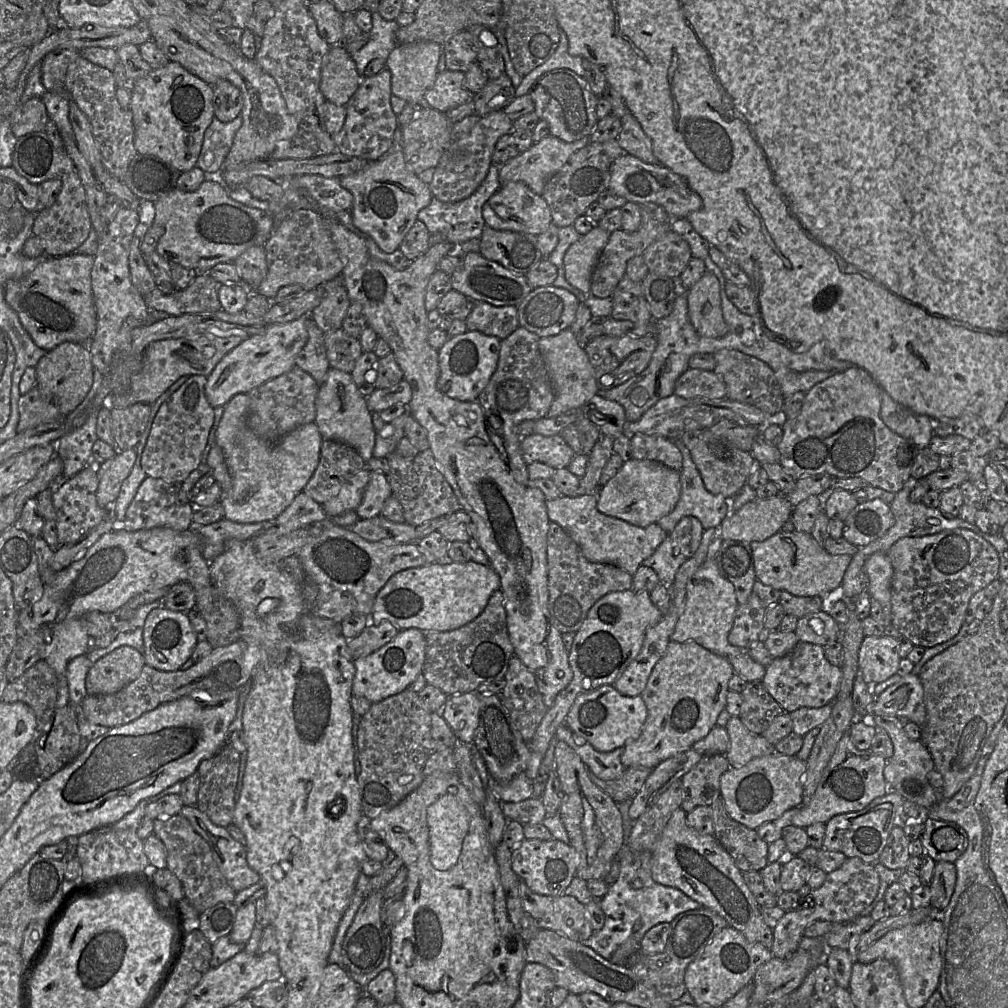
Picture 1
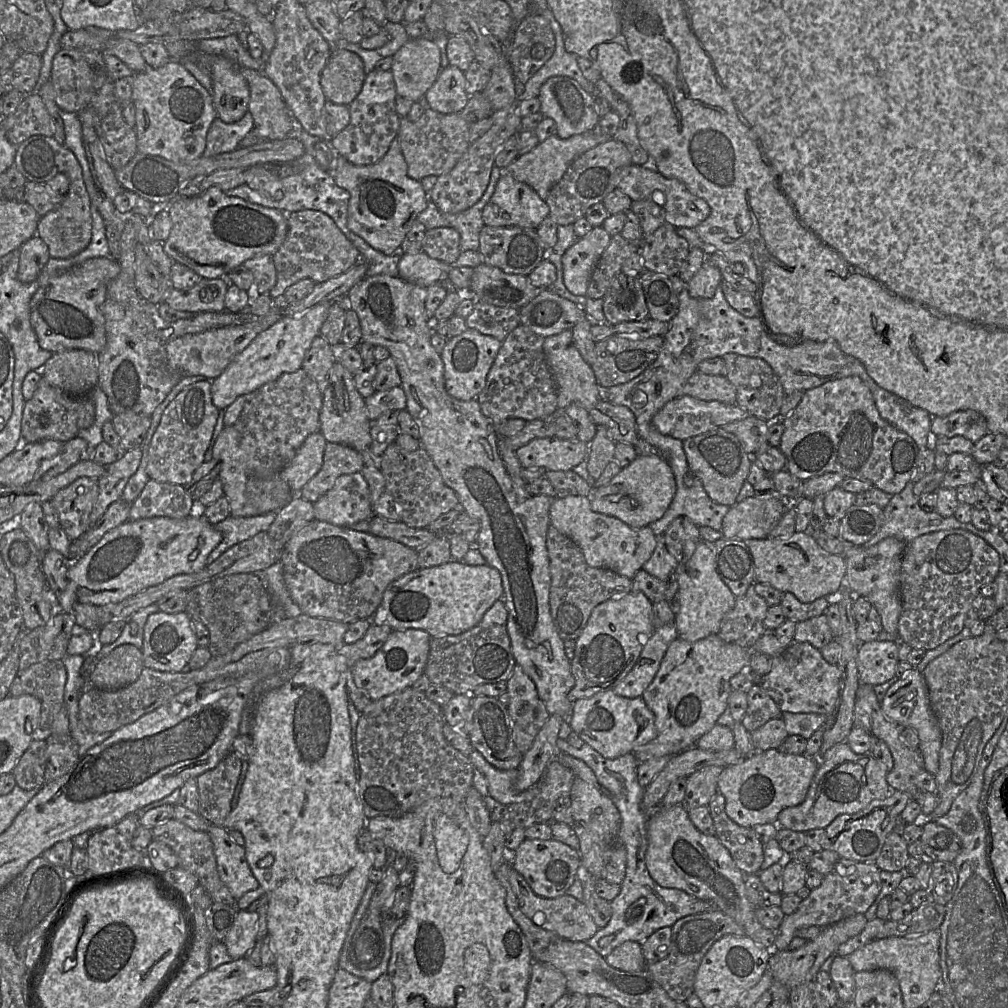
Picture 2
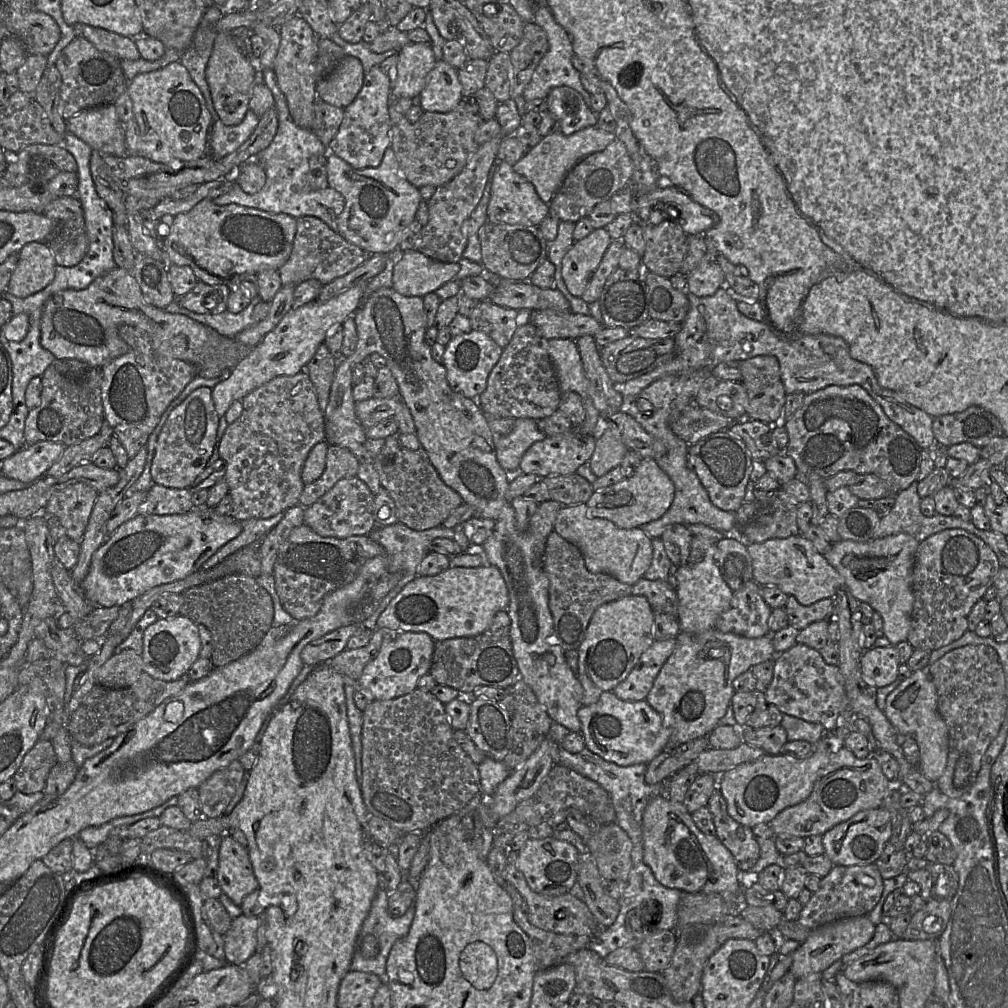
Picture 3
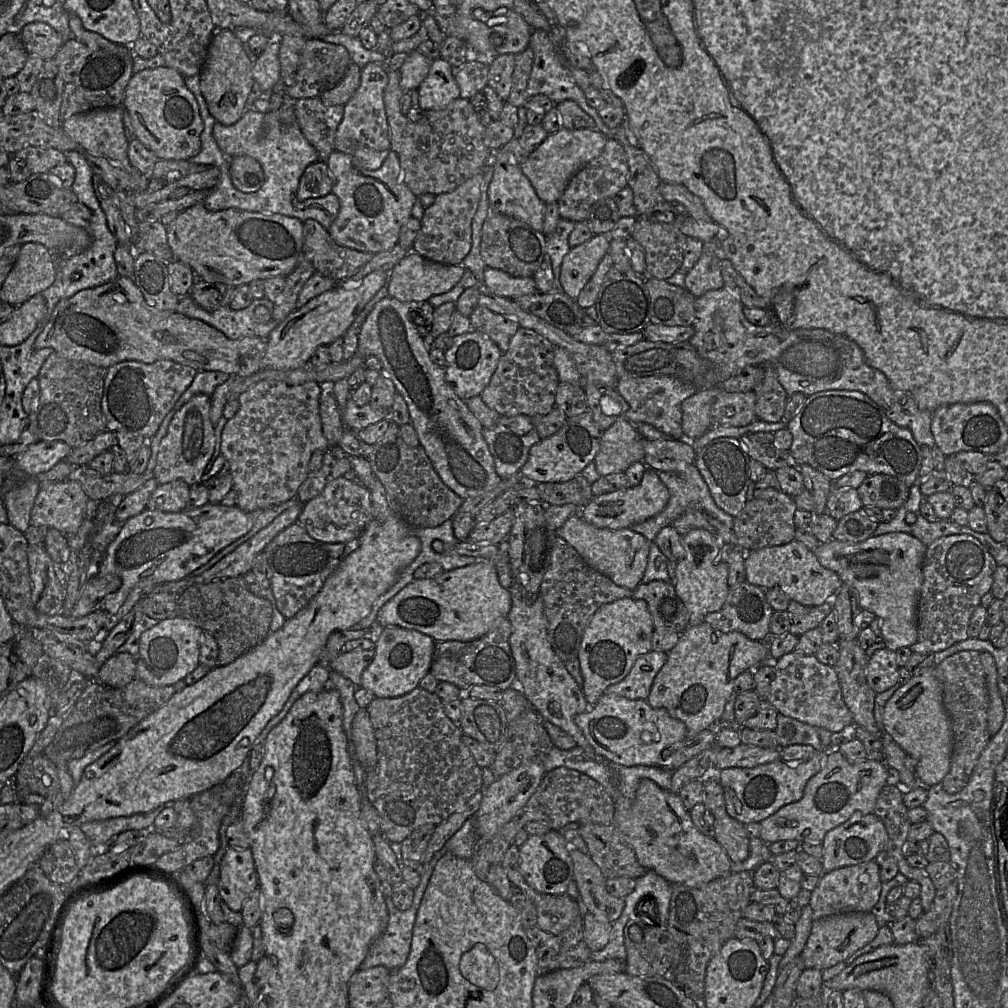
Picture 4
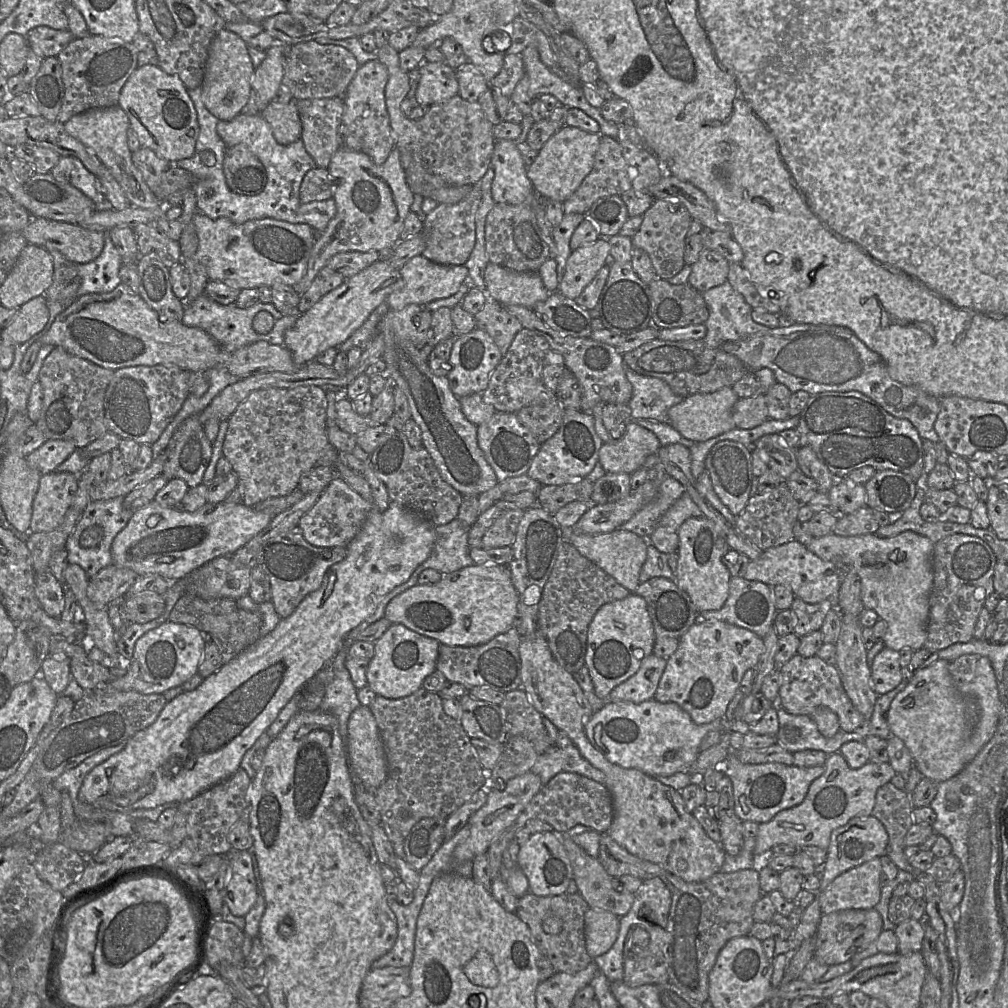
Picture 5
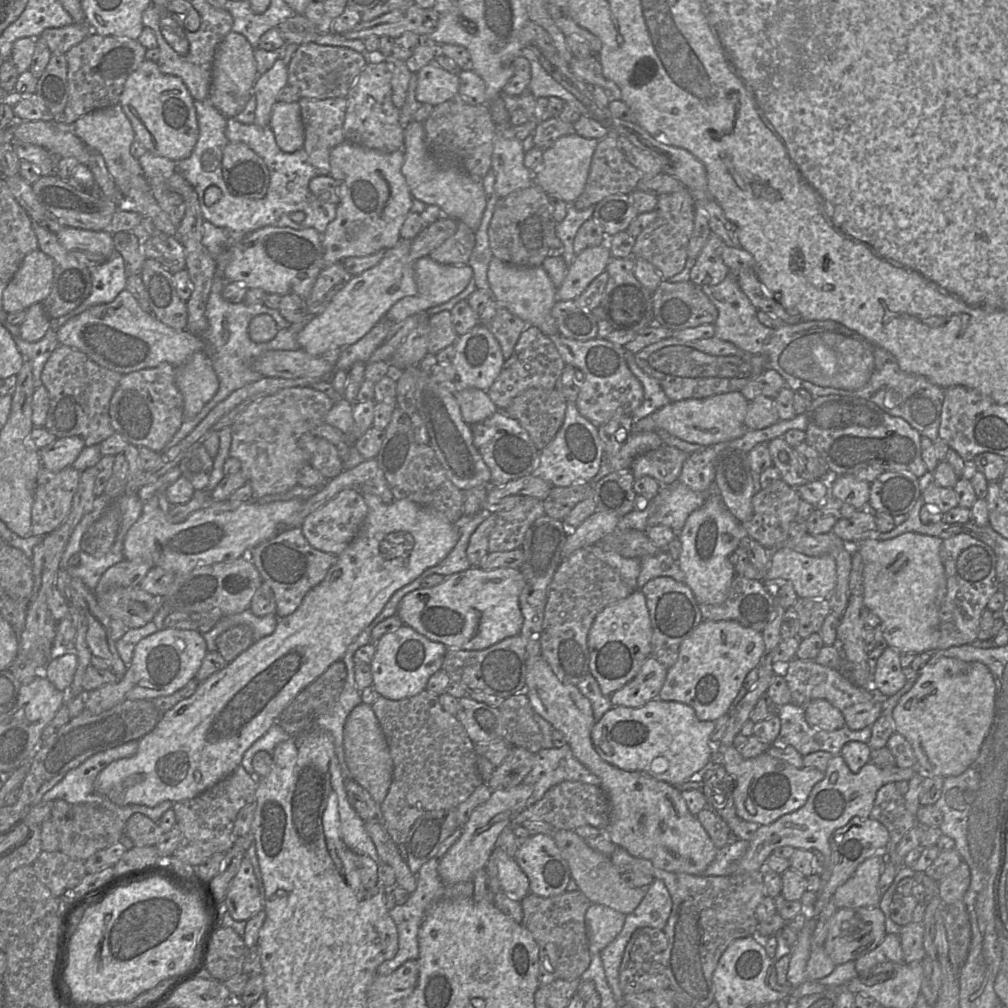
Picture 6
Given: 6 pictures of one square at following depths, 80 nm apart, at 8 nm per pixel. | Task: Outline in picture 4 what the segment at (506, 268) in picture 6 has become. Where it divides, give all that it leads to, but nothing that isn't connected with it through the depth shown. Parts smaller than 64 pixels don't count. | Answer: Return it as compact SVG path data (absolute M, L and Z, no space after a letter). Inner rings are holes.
M490 267L484 270L484 284L494 294L510 299L538 291L533 277L514 277Z

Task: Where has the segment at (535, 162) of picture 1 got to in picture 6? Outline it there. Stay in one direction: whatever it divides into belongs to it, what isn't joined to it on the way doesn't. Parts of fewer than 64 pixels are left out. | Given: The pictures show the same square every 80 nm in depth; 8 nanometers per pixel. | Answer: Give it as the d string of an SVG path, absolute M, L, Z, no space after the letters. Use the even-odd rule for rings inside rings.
M576 133L559 138L550 148L543 151L542 163L533 173L533 183L539 185L549 196L566 203L574 203L585 187L597 143L596 139L587 139Z

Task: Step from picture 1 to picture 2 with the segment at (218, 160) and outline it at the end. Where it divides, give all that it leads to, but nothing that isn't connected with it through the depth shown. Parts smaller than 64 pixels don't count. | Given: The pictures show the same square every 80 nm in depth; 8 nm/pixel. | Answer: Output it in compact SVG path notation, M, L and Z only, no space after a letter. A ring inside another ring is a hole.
M248 111L239 121L231 124L224 123L216 115L207 132L206 147L202 156L212 157L233 152L253 128L253 117Z

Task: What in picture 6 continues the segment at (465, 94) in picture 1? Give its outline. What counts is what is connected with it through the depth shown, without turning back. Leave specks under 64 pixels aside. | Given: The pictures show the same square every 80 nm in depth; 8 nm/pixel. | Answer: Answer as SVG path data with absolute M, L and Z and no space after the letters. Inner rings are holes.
M431 62L418 71L416 100L433 106L441 104L459 91L459 77Z

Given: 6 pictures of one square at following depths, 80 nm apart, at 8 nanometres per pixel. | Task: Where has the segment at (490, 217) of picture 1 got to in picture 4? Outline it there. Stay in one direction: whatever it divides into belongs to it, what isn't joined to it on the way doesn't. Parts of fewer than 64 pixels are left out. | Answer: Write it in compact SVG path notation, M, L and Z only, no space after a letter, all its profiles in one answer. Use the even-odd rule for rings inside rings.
M504 149L493 153L494 175L488 189L490 211L526 222L533 229L543 231L546 204L538 197L530 180L522 172L512 154Z

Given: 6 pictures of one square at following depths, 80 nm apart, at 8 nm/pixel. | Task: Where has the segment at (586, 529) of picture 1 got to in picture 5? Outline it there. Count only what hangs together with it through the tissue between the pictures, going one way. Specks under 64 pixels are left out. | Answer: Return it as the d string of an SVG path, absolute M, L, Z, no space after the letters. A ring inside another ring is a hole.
M562 527L562 531L563 530L563 540L566 539L582 556L589 559L607 574L612 576L631 594L635 594L640 584L640 571L647 557L647 549L650 545L649 539L638 536L633 532L620 529L596 535L576 534L573 532L573 528Z

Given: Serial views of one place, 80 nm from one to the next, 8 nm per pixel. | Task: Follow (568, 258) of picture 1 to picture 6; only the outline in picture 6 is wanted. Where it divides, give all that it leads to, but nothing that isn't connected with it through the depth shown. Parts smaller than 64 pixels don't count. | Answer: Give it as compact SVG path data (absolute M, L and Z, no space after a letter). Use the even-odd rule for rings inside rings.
M607 244L584 249L569 265L559 289L556 301L574 300L589 284L606 270L612 258Z

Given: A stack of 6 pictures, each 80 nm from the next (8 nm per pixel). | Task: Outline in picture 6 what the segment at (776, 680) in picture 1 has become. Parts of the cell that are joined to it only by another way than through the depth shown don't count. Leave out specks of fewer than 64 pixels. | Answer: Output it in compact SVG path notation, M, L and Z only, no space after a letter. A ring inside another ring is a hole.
M792 659L783 668L783 677L791 693L791 703L803 707L813 700L824 699L836 707L844 716L845 726L850 730L861 730L871 727L882 712L882 704L885 699L880 694L872 694L870 691L853 685L838 669L832 669L818 664L815 660Z

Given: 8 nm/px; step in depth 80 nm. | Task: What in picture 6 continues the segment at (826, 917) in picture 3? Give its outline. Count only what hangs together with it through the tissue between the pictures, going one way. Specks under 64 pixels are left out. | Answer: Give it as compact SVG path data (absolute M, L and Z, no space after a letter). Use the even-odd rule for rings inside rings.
M874 855L862 862L853 875L834 892L834 905L838 909L877 907L881 897L878 882L886 861L884 855Z

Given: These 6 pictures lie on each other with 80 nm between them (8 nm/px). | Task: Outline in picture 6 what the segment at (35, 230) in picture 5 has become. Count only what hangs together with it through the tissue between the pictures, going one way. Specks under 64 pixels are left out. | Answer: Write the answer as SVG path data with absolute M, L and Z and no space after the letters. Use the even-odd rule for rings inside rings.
M63 227L56 233L60 244L79 263L90 269L106 262L115 251L112 235L106 231L90 231L73 227Z

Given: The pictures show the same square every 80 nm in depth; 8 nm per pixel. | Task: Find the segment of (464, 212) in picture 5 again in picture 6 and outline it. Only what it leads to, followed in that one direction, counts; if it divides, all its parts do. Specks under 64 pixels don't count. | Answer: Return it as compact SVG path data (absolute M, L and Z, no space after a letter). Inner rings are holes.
M462 221L456 233L434 249L429 257L444 265L466 265L475 245L475 233Z

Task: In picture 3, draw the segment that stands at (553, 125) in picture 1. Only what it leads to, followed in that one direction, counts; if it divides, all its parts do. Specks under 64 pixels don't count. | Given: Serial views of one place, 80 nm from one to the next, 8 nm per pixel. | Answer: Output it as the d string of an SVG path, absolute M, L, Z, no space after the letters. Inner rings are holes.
M568 86L553 88L546 97L548 111L560 122L560 132L571 135L598 122L595 113L582 95Z

